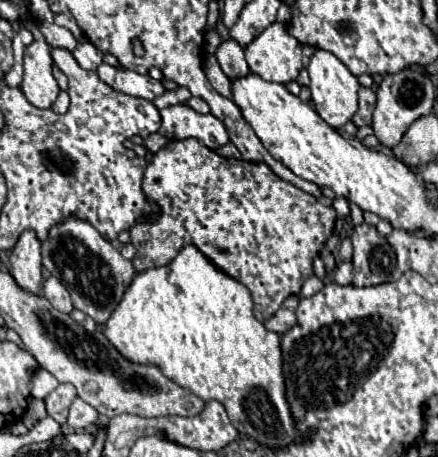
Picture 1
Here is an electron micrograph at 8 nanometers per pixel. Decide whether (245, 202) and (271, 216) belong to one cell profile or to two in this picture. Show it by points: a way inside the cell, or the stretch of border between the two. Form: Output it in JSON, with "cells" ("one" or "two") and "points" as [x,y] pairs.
{"cells":"one","points":[[258,217]]}

